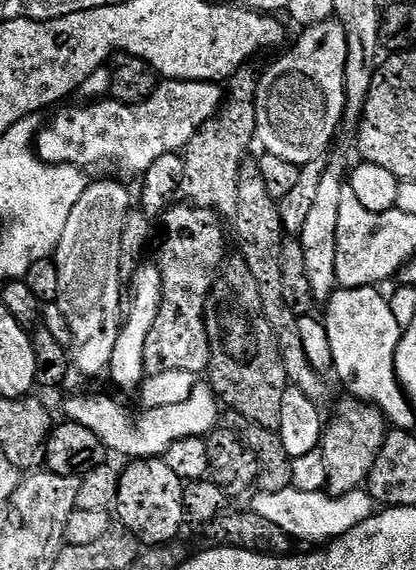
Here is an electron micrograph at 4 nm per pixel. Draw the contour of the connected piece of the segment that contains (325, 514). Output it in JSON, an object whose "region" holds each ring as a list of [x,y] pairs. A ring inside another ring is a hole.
{"region":[[[291,485],[285,487],[282,491],[262,491],[255,497],[252,503],[252,509],[260,517],[268,517],[268,521],[280,525],[280,529],[284,529],[291,539],[301,541],[307,539],[310,543],[318,543],[321,539],[325,541],[333,541],[339,539],[344,533],[348,533],[356,525],[360,525],[369,519],[376,511],[376,500],[373,495],[365,490],[359,489],[350,491],[347,495],[337,496],[333,493],[323,493],[322,491],[300,491],[297,487]]]}

